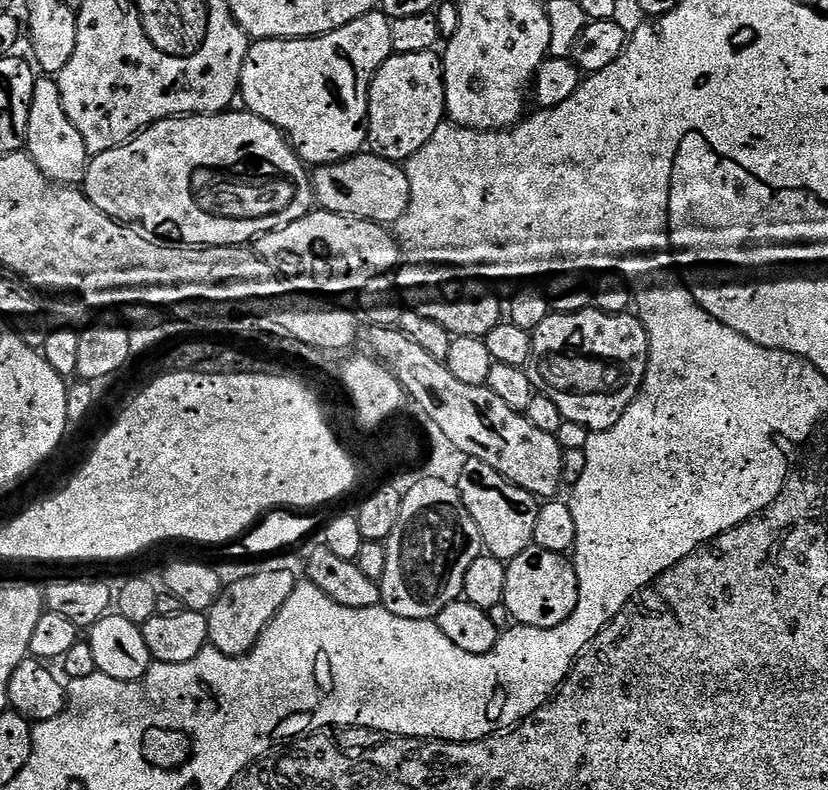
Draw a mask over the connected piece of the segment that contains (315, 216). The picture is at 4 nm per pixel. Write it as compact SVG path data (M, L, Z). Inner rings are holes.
M313 210L290 226L256 237L254 251L300 294L359 294L366 282L395 273L402 264L400 243L385 225L323 210Z

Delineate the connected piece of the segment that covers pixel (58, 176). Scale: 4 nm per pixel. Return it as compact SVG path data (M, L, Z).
M37 79L34 86L34 102L30 106L30 130L26 149L32 161L46 174L46 178L57 186L83 185L88 173L90 159L86 150L86 142L82 142L82 134L70 118L66 118L66 110L62 110L62 94L58 90L55 79Z

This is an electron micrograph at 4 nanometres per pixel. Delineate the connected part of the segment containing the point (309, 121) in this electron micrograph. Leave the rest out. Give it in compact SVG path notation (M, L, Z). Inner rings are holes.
M373 10L362 18L350 22L333 32L327 32L321 36L306 36L302 40L258 40L249 47L246 54L246 62L242 62L242 74L240 75L239 99L244 99L243 107L254 113L258 118L270 122L275 128L279 128L288 137L296 155L308 166L321 164L340 164L351 156L359 156L365 151L368 142L368 95L372 79L378 69L394 55L390 40L390 28L392 20L385 16L383 11Z

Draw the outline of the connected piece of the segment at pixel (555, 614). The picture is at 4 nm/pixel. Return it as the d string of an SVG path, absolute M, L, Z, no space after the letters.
M530 547L522 550L514 559L506 564L506 590L504 591L504 604L516 620L517 625L526 628L557 628L572 617L580 601L580 574L576 565L565 553L554 550L542 550Z

